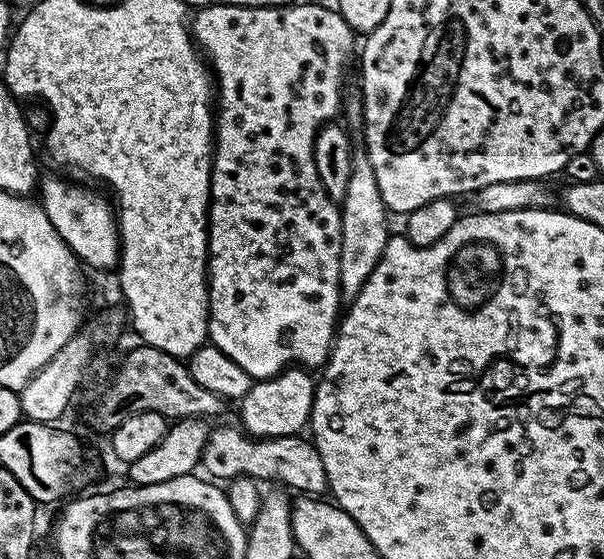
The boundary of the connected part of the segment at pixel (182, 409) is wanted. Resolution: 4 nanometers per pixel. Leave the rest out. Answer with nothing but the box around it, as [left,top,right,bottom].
[91,346,225,435]

